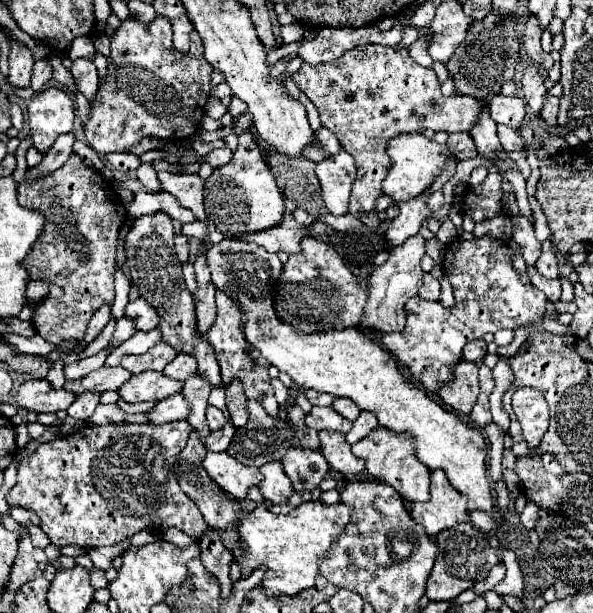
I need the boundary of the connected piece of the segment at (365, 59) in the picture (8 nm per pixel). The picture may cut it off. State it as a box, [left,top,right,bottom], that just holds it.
[293,44,485,218]

